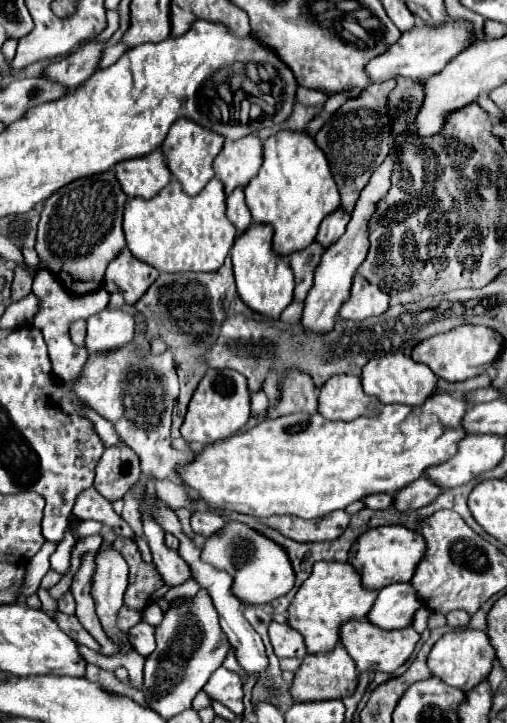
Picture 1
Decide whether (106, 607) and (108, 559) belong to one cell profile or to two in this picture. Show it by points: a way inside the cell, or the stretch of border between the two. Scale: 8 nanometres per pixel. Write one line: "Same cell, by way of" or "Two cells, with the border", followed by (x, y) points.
Same cell, by way of (104, 602)

